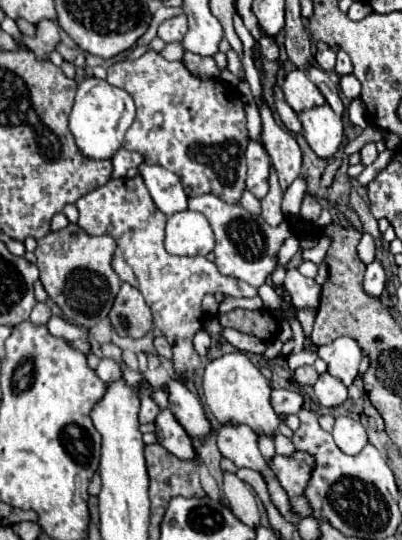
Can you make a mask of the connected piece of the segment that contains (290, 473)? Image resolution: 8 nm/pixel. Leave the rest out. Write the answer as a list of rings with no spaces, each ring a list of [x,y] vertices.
[[[297,451],[295,457],[275,455],[269,465],[275,469],[275,475],[279,477],[283,489],[295,497],[295,509],[299,509],[299,513],[311,513],[311,507],[303,497],[303,485],[307,485],[307,477],[311,477],[311,469],[315,469],[313,457],[309,453]]]

